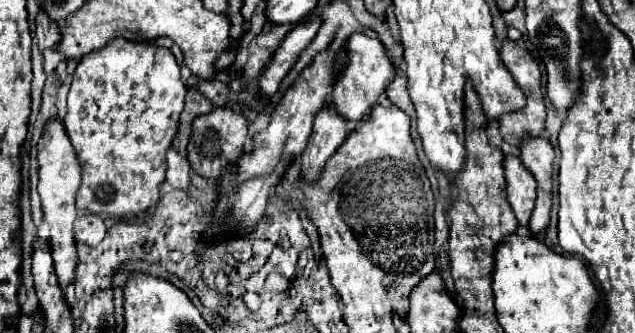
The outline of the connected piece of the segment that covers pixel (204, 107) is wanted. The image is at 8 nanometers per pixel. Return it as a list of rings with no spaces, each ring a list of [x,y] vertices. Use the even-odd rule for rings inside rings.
[[[189,88],[187,96],[185,96],[185,110],[179,116],[179,130],[177,130],[177,136],[173,140],[175,148],[179,148],[179,152],[185,154],[185,146],[187,146],[187,140],[191,136],[193,118],[211,112],[211,108],[213,108],[213,104],[205,98],[205,94],[201,94],[197,88]]]

